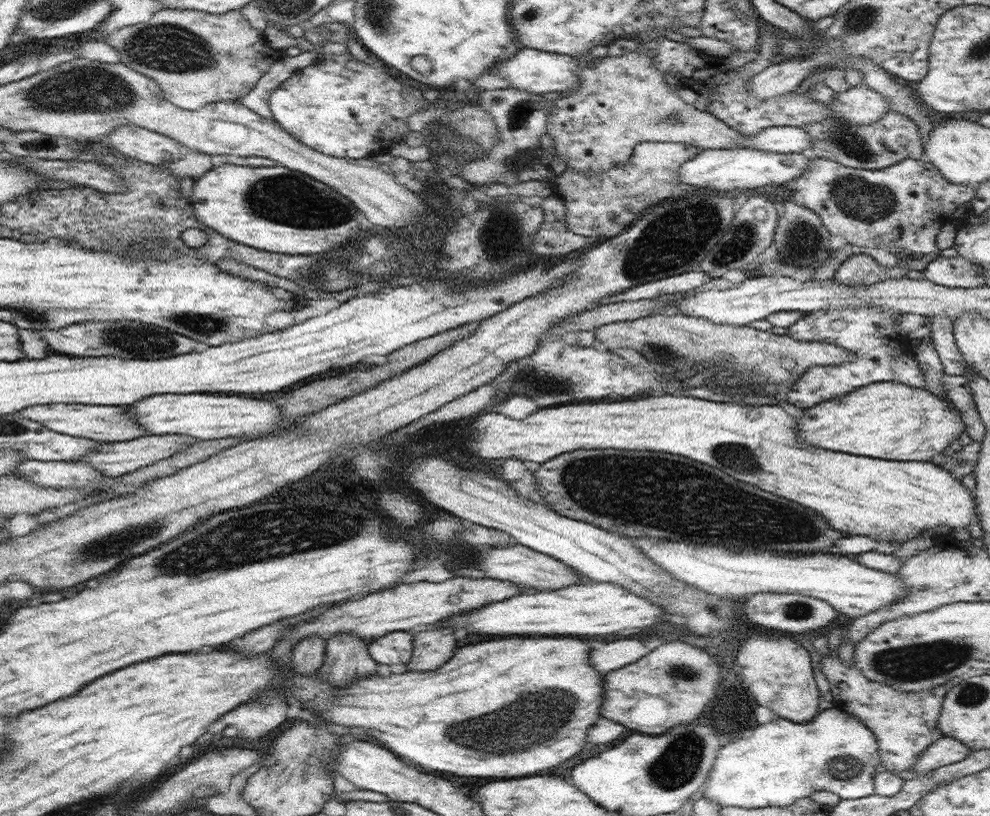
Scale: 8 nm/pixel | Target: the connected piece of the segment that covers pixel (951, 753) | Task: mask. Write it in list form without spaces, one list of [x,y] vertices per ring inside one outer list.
[[[942,736],[922,752],[922,755],[916,759],[916,766],[912,767],[911,771],[918,772],[918,774],[930,773],[935,768],[960,762],[972,752],[973,749],[964,746],[960,740]]]

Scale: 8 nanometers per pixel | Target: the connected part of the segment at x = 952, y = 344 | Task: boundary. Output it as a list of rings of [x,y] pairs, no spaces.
[[[938,314],[931,318],[934,348],[944,367],[944,372],[950,375],[964,375],[969,365],[958,348],[954,332],[946,314]]]

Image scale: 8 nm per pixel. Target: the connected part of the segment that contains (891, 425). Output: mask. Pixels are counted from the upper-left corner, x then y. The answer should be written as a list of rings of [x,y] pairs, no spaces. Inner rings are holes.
[[[894,381],[873,382],[848,392],[838,400],[806,410],[800,422],[800,437],[812,446],[890,460],[930,462],[965,430],[961,416],[950,409],[947,398],[926,388]]]

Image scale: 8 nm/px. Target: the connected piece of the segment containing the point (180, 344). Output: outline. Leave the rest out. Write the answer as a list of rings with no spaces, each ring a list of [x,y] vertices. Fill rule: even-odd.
[[[86,322],[72,324],[60,330],[42,330],[38,332],[48,343],[52,354],[62,353],[74,357],[115,356],[121,359],[158,360],[192,352],[197,341],[186,338],[182,334],[170,332],[166,328],[158,328],[152,324],[138,322]]]

